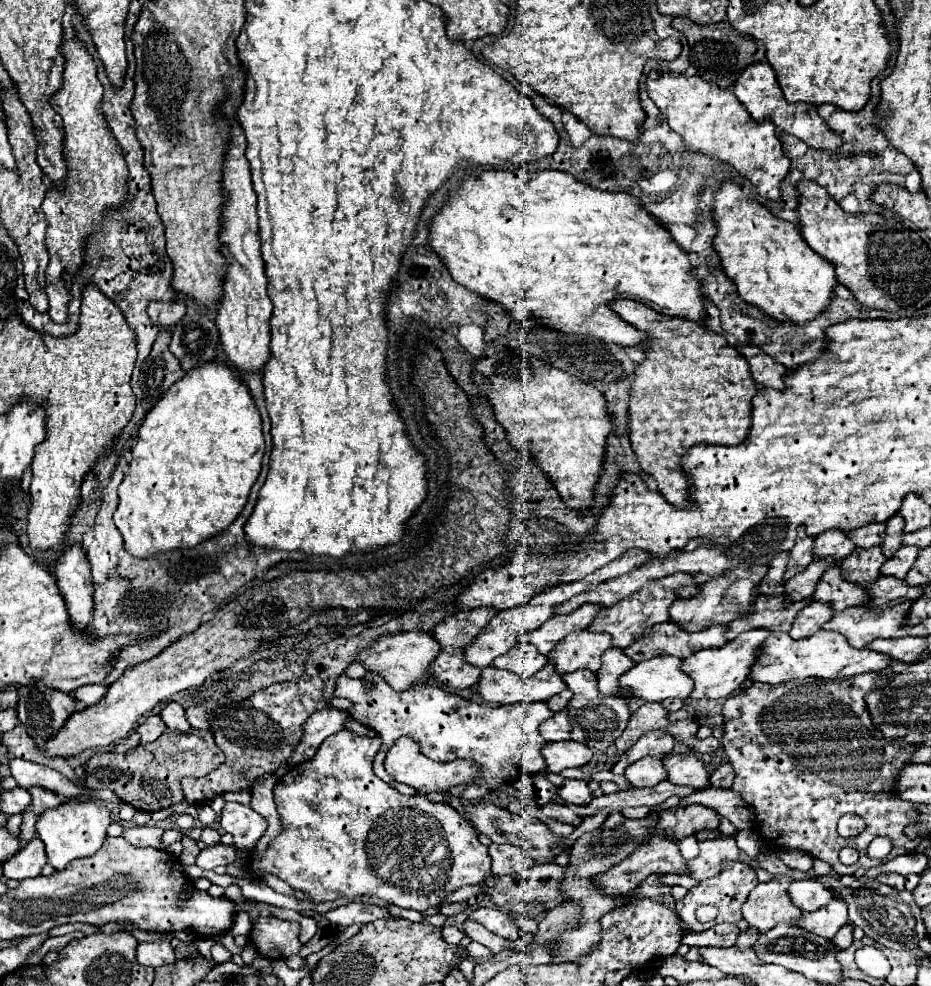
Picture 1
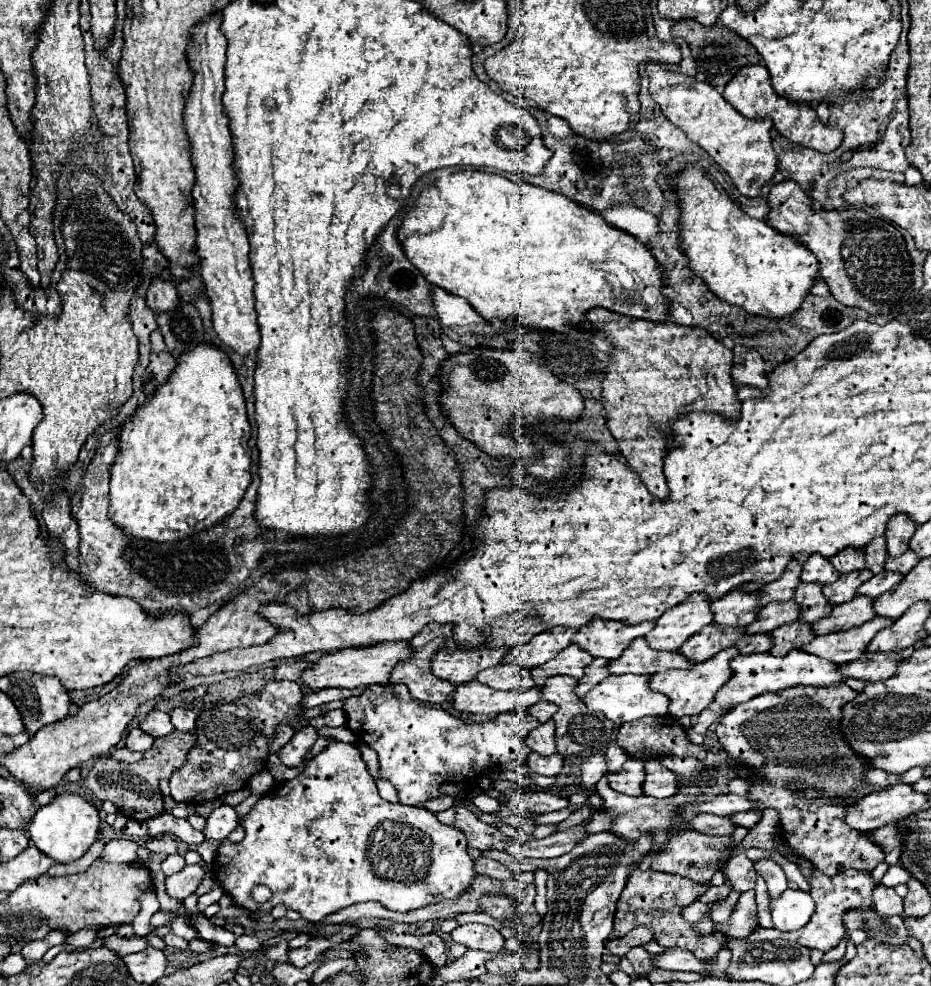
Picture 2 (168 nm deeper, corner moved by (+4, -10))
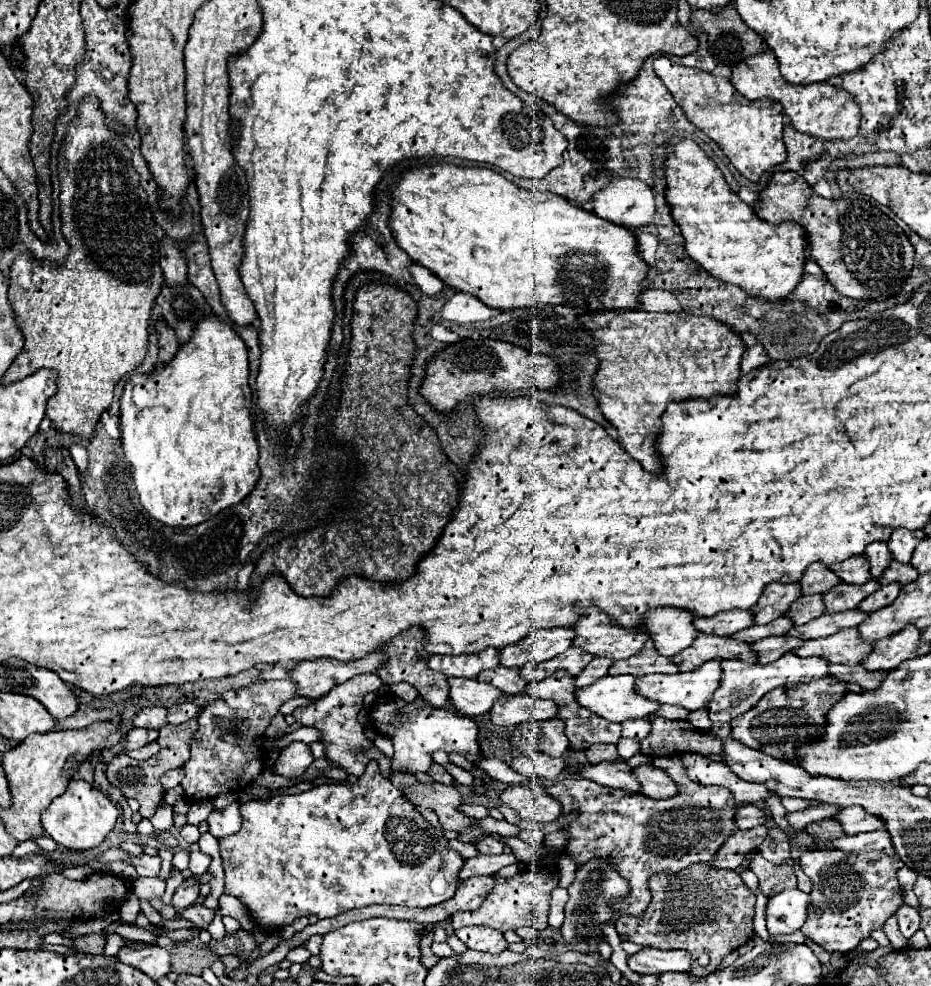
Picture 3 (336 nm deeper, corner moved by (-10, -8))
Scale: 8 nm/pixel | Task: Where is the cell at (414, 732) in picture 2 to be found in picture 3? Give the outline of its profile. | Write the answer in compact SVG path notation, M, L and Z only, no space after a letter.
M394 694L380 696L378 702L370 710L372 726L378 734L386 736L394 744L394 756L392 756L392 768L394 772L402 774L418 774L428 772L432 768L432 754L436 750L444 752L456 752L462 754L468 762L476 762L482 756L482 750L478 746L478 726L468 716L458 716L444 708L434 708L418 696L414 702L406 702Z

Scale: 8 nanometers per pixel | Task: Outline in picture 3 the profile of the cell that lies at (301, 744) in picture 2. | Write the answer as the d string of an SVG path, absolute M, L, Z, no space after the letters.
M292 742L280 752L276 760L276 772L286 778L298 778L306 772L306 768L312 762L314 762L314 756L310 752L310 746L304 742Z

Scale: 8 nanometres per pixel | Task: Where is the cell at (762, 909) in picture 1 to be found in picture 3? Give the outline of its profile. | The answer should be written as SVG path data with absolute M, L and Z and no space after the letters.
M774 822L768 828L768 836L760 844L760 854L772 864L784 864L786 860L790 860L788 834L782 832L778 826L774 826Z

